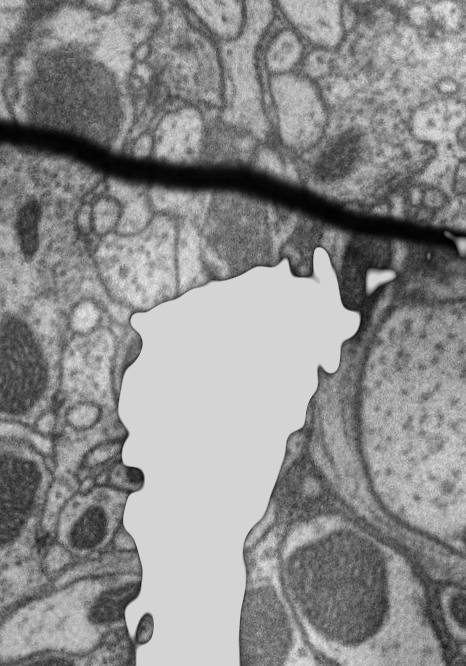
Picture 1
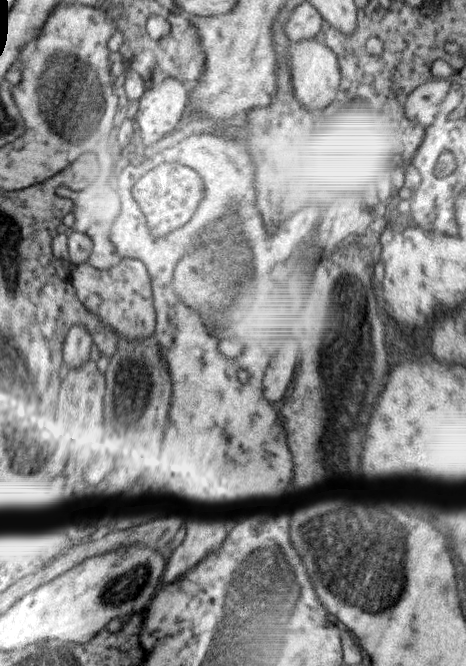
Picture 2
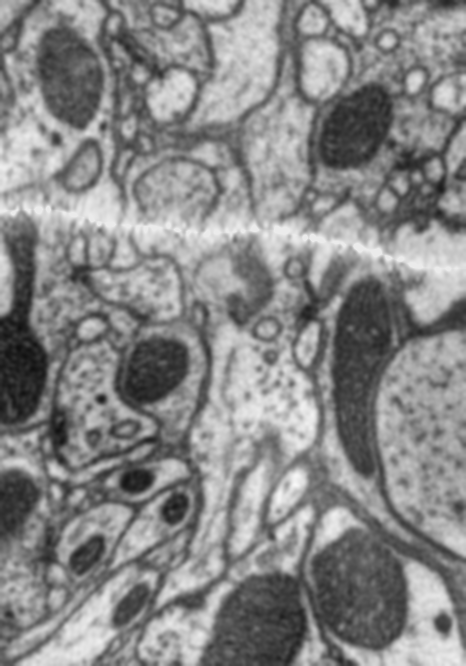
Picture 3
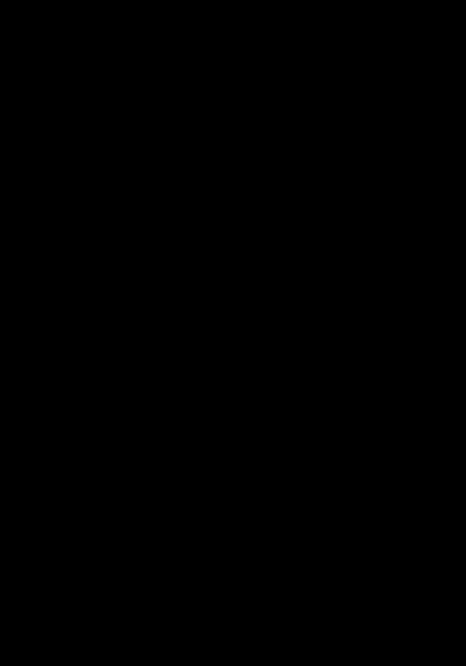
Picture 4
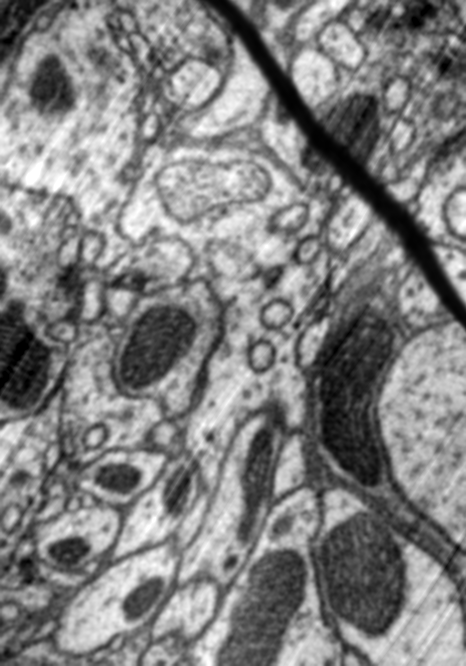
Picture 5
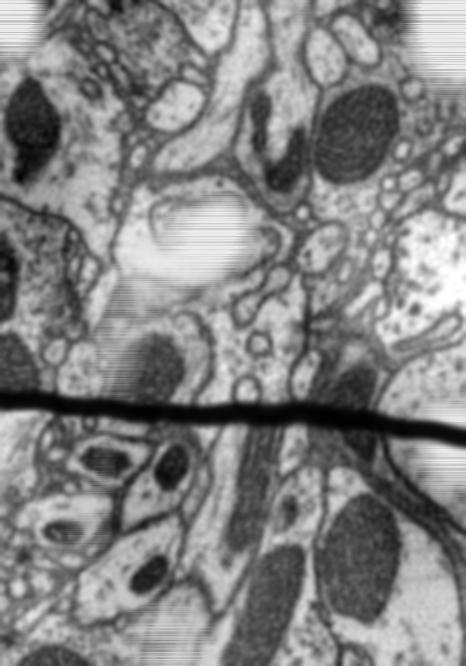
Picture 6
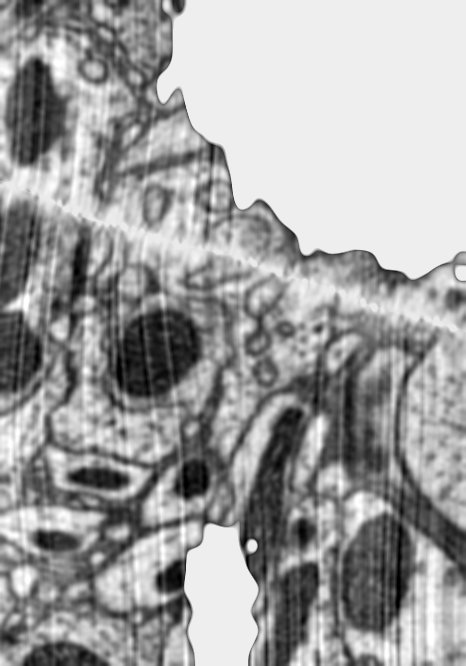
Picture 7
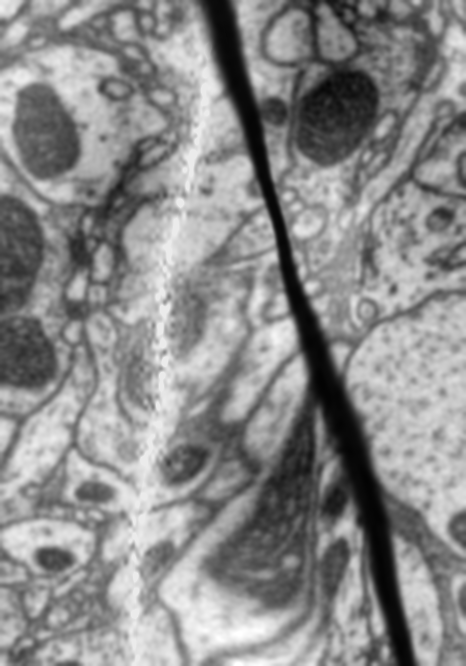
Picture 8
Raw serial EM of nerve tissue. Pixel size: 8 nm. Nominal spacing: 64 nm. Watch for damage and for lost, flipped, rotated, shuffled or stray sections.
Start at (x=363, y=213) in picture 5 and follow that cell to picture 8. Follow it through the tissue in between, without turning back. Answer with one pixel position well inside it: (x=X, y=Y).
(x=309, y=224)

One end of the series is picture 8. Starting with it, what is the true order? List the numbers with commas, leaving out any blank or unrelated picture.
8, 7, 6, 5, 3, 2, 1

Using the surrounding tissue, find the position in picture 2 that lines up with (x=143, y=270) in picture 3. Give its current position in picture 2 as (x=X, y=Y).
(x=119, y=270)

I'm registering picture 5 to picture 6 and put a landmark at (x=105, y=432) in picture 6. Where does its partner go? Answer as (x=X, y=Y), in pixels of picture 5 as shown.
(x=112, y=448)

